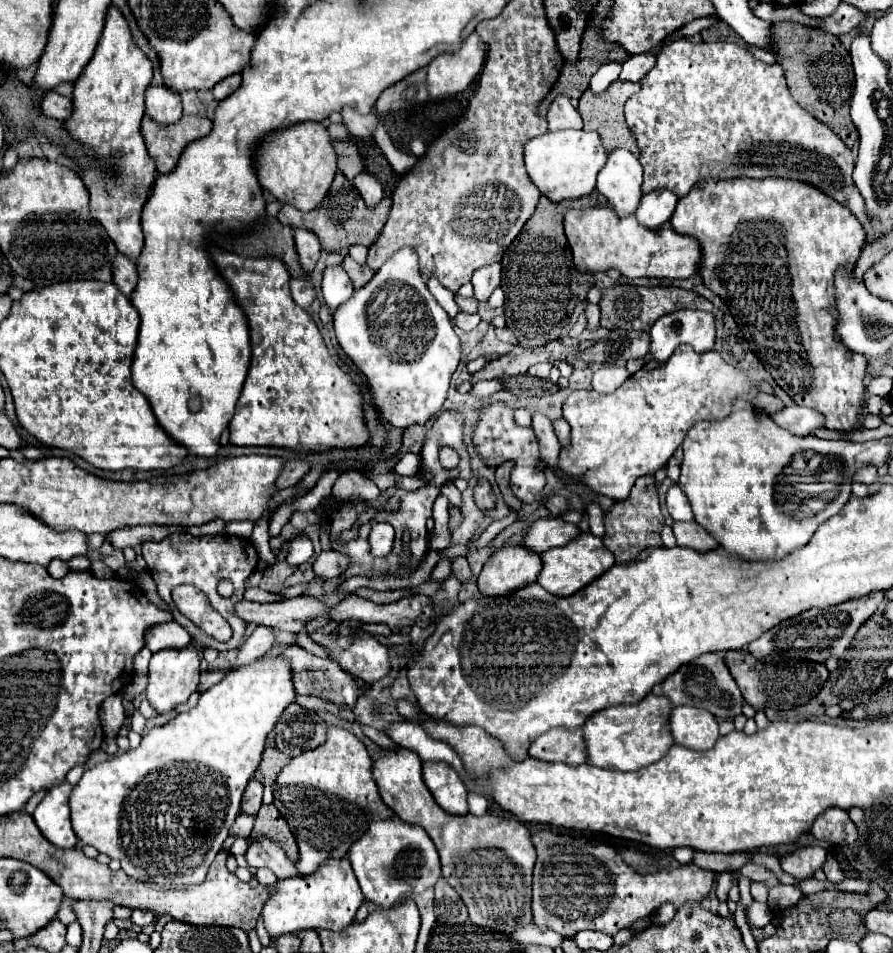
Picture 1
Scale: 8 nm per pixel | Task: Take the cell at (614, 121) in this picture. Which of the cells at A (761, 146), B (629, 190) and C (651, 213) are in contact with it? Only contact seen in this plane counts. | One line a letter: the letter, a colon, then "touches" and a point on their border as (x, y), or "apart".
A: touches (627, 122)
B: touches (626, 148)
C: apart

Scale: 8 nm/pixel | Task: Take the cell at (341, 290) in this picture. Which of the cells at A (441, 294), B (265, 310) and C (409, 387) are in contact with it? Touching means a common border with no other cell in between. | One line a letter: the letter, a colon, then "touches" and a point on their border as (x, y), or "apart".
A: apart
B: apart
C: touches (346, 301)

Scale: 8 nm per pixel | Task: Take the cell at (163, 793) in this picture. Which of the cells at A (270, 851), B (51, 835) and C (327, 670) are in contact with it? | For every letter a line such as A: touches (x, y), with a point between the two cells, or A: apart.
A: apart
B: touches (70, 814)
C: touches (292, 671)

